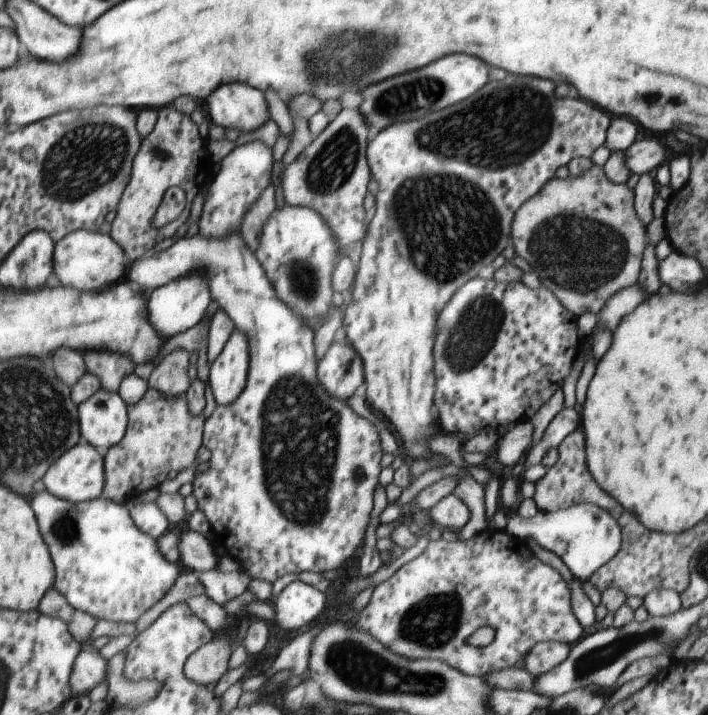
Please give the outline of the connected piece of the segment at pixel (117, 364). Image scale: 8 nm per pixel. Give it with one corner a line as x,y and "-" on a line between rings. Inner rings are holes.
89,352
85,354
87,370
101,378
102,388
119,392
123,380
135,372
135,365
129,358
113,352

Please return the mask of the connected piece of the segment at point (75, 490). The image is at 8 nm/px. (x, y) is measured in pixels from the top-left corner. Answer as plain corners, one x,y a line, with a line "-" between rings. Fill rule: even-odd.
85,442
73,446
69,452
65,452
45,474
43,478
45,488
57,496
69,502
81,503
98,499
104,494
105,488
105,457
103,451
96,446

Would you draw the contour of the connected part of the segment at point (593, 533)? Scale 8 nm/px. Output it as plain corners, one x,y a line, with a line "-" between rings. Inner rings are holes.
574,504
557,511
539,511
530,518
508,515
506,527
503,529
509,535
525,540
536,538
545,550
553,552
567,566
572,578
584,583
587,578
605,562
613,558
619,550
621,532
617,522
594,504

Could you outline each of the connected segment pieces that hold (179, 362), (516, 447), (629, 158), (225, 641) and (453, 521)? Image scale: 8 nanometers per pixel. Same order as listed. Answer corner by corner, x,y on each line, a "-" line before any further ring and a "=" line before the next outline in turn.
173,350
154,364
152,373
148,379
150,388
165,394
165,398
179,398
184,396
189,388
187,378
187,352
185,350
=
531,422
514,424
501,431
495,444
495,458
499,464
516,464
521,462
530,447
533,425
=
656,138
633,141
631,146
624,150
625,168
629,170
630,174
653,174
665,158
667,148
667,145
=
225,633
212,638
185,661
185,678
199,685
217,682
227,671
230,654
231,644
=
452,492
440,498
428,511
432,525
451,530
463,528
469,520
469,509

